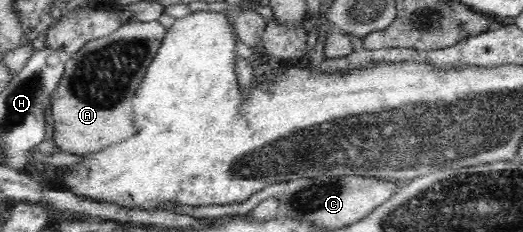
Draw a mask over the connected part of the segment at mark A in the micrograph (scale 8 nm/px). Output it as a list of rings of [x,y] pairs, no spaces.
[[[158,20],[130,21],[110,35],[85,43],[66,62],[64,75],[51,97],[53,141],[57,151],[92,155],[112,143],[122,143],[136,133],[132,99],[166,32]]]

